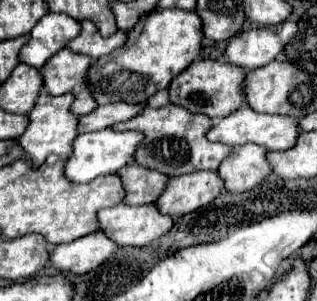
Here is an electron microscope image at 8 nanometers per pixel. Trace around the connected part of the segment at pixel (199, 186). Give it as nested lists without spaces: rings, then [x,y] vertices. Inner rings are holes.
[[[192,172],[188,176],[170,178],[164,192],[156,198],[156,208],[166,216],[178,218],[210,204],[222,190],[222,178],[218,172]]]

